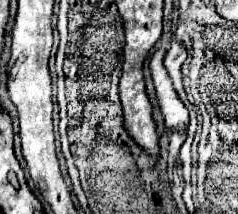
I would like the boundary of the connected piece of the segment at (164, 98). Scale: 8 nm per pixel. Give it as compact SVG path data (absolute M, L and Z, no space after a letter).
M158 48L150 60L150 72L156 86L156 98L160 104L160 112L164 116L164 124L168 130L168 172L176 170L176 158L182 142L186 140L186 124L188 124L188 110L178 98L172 88L172 80L162 66L166 50Z

